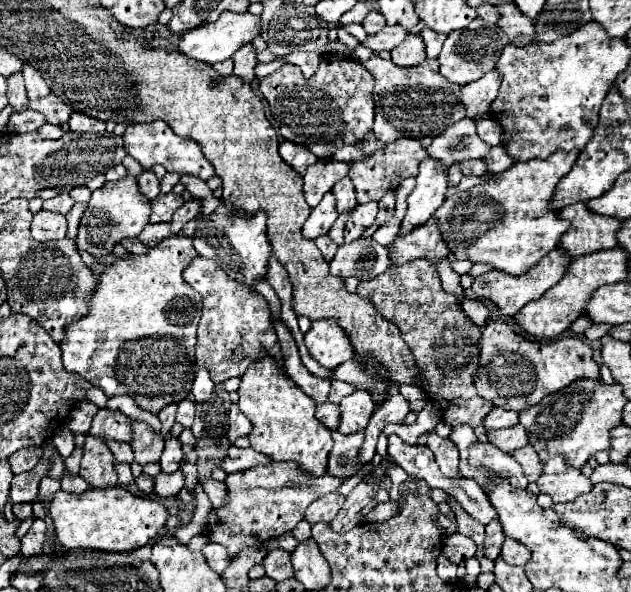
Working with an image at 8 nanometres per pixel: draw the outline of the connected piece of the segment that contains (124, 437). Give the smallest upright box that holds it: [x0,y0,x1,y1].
[90,407,132,443]

